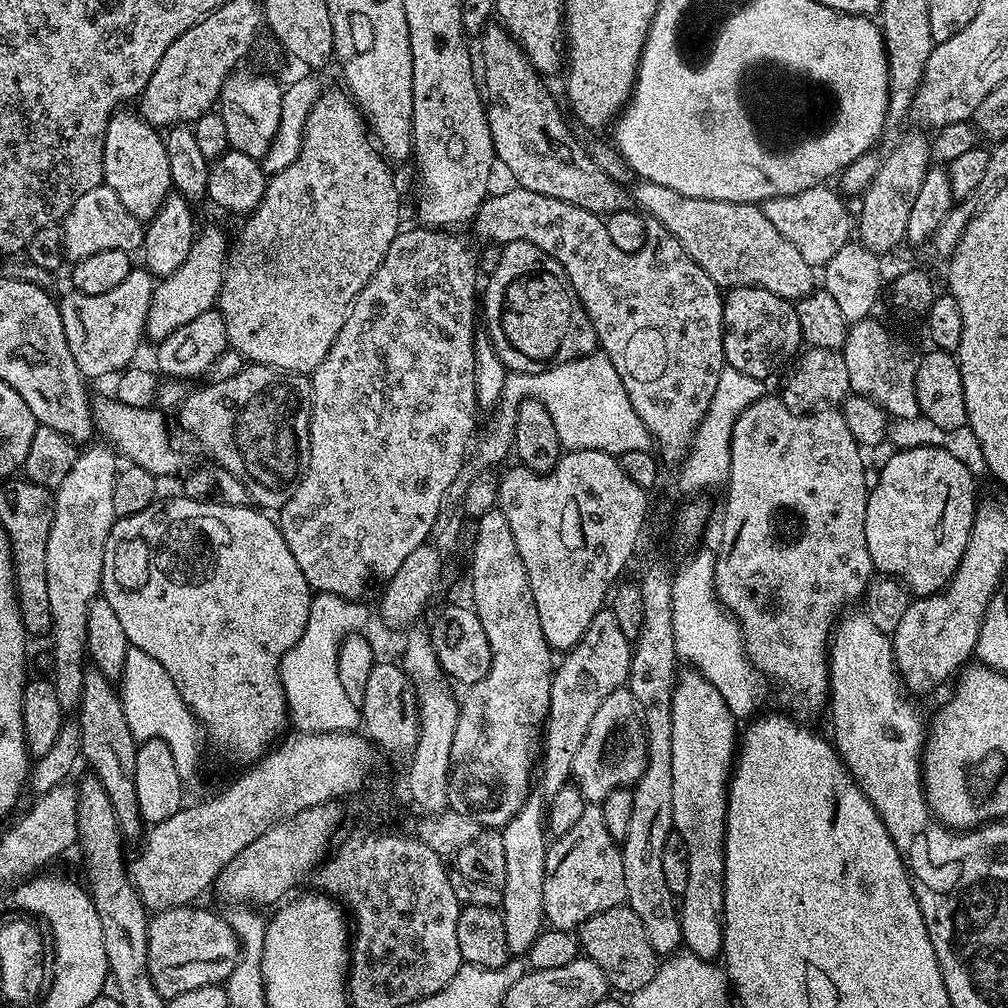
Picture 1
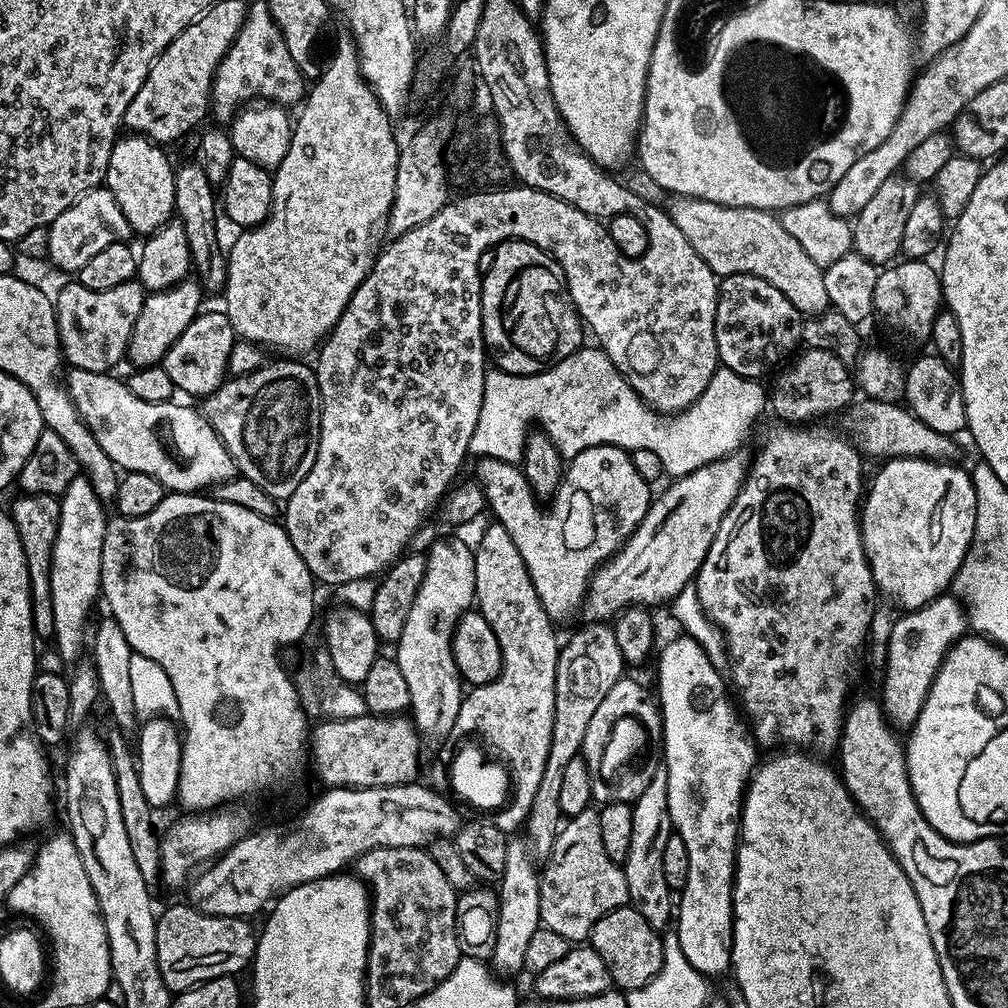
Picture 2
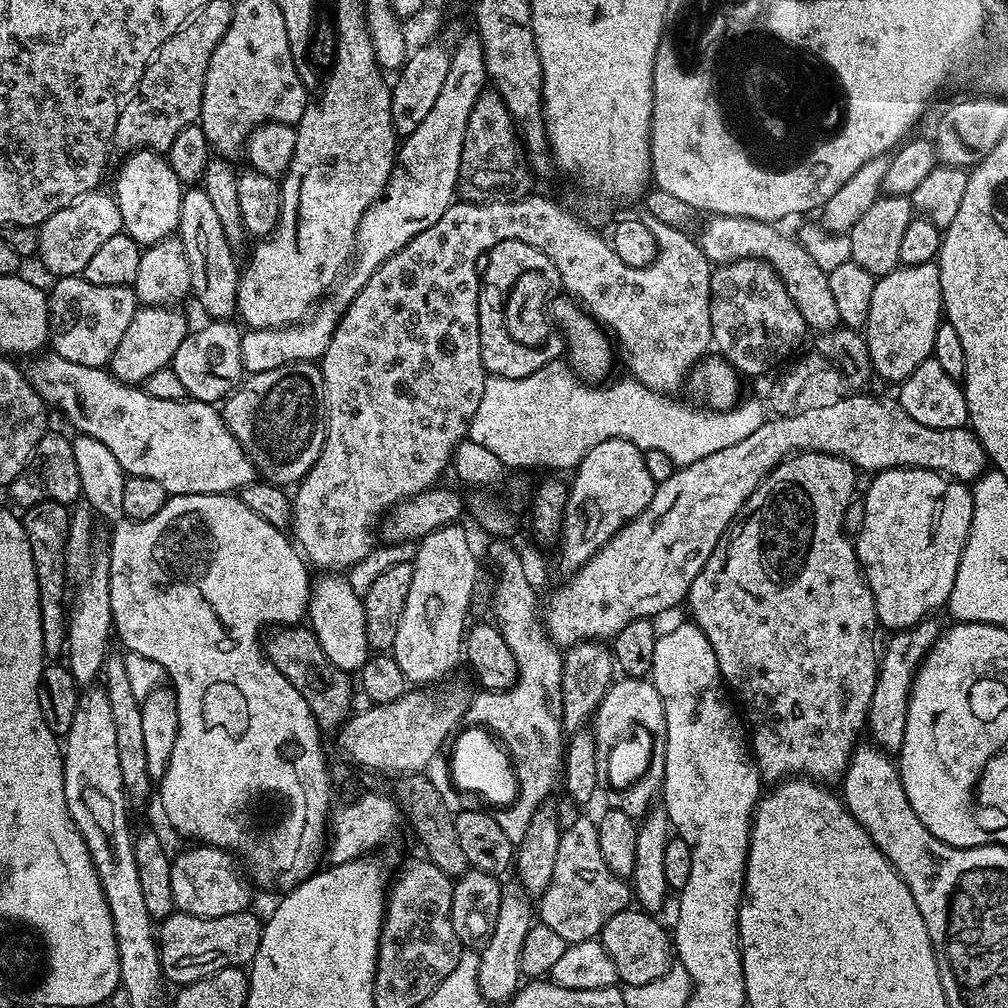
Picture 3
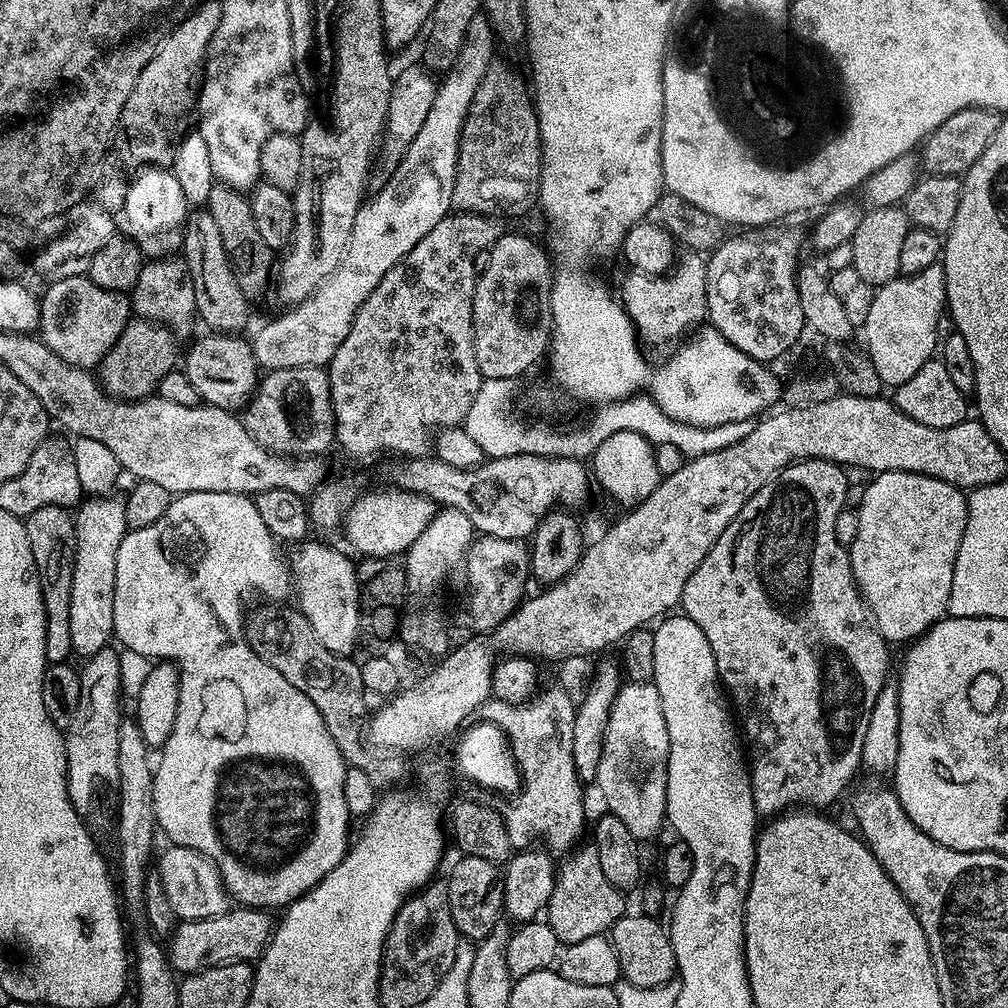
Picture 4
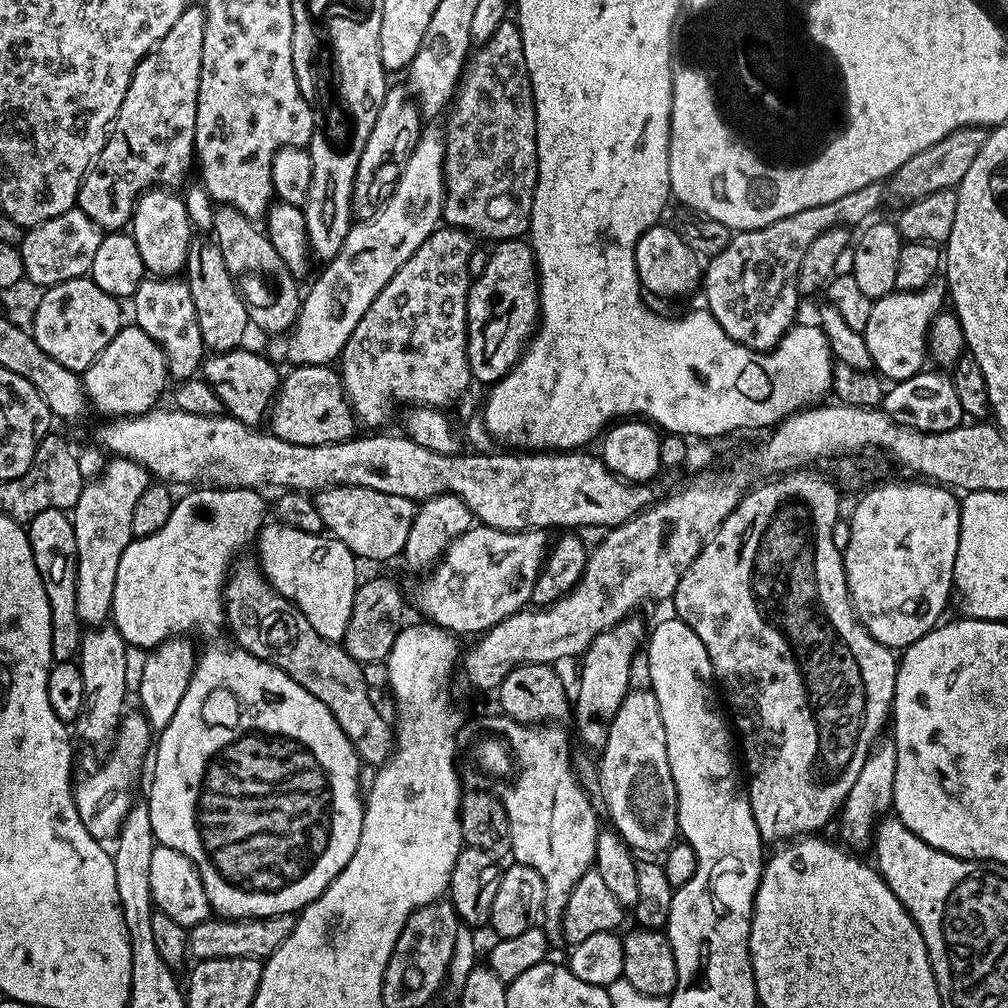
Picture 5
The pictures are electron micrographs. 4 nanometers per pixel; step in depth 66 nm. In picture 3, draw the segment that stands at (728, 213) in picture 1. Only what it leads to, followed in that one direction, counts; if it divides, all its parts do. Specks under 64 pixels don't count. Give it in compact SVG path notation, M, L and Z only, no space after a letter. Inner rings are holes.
M741 216L707 217L704 229L698 235L700 249L713 265L729 264L735 260L766 260L768 265L782 278L782 286L786 286L786 294L790 294L790 302L798 306L798 314L802 314L805 325L813 328L813 333L828 332L840 324L838 306L834 302L834 294L830 291L828 273L810 258L799 239L791 240L784 232L775 228L775 223L764 218L742 218Z

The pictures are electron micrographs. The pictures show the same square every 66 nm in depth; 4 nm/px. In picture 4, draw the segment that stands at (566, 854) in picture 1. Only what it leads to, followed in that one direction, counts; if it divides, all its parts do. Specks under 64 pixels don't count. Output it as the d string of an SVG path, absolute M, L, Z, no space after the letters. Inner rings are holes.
M588 842L577 847L568 858L564 865L559 865L554 890L550 894L546 909L546 922L550 930L558 934L561 945L564 946L605 935L614 926L614 922L618 922L626 914L625 893L615 888L606 879L606 874L602 874L595 844Z

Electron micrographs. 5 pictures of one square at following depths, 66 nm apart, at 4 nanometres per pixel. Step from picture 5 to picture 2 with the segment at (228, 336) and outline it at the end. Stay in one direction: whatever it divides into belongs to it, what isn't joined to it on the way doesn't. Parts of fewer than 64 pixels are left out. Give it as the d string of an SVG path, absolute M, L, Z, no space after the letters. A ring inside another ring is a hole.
M198 162L179 165L174 178L175 219L182 222L192 255L195 279L200 281L205 293L219 293L226 282L228 262L225 249L220 249L220 240L216 237L216 212L218 216L218 196L214 185L206 178L206 171Z

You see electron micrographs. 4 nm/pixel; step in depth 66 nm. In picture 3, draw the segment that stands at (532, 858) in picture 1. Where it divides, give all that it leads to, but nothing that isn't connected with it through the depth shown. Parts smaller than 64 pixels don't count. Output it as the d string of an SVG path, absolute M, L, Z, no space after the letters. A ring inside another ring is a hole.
M511 883L503 885L504 893L498 906L498 922L494 922L494 934L490 934L490 942L486 942L486 946L478 952L478 990L482 990L484 997L494 1006L507 1005L517 988L521 987L520 951L534 923L533 901L519 883Z

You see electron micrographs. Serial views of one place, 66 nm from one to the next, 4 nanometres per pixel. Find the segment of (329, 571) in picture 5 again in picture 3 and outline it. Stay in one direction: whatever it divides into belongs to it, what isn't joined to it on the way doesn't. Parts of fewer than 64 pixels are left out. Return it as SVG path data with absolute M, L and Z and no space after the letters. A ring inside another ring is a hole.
M343 575L317 576L320 577L315 577L312 596L308 600L307 623L330 663L346 673L359 673L361 666L368 661L370 655L366 638L366 614L361 593L355 592Z

